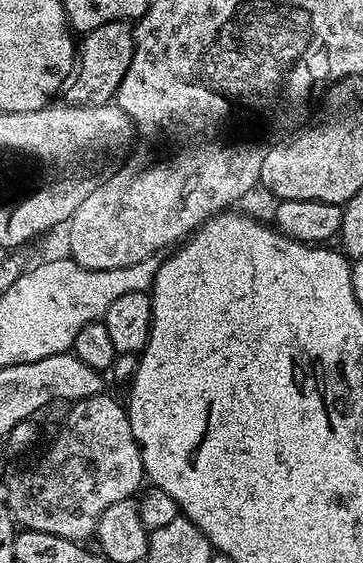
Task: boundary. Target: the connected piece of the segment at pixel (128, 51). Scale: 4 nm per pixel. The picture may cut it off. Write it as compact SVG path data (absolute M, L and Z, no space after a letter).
M132 22L108 23L99 25L99 29L88 32L79 43L79 58L75 63L75 74L64 88L68 102L74 107L90 109L104 108L105 104L117 94L127 69L131 69L131 57L135 53L135 27Z

